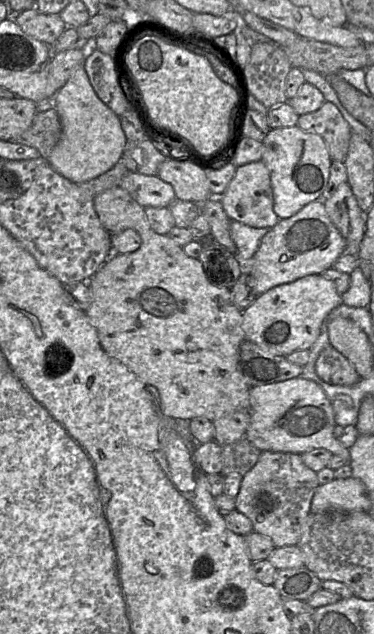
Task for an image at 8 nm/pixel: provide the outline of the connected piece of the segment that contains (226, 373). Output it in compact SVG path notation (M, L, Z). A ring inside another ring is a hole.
M120 186L105 190L94 197L94 208L102 226L110 234L118 234L126 229L133 229L141 237L141 246L134 252L117 254L110 258L100 267L100 269L90 278L89 289L91 292L91 303L85 311L89 322L96 328L99 341L103 350L111 357L124 364L141 381L153 385L157 388L160 396L162 412L174 420L192 420L204 417L215 421L229 413L239 410L250 410L250 386L239 369L239 347L245 340L242 329L243 311L232 301L231 291L228 287L215 284L209 279L202 263L197 258L189 257L183 250L183 246L178 245L169 238L168 235L156 233L148 223L145 215L145 208L137 203L130 194Z

